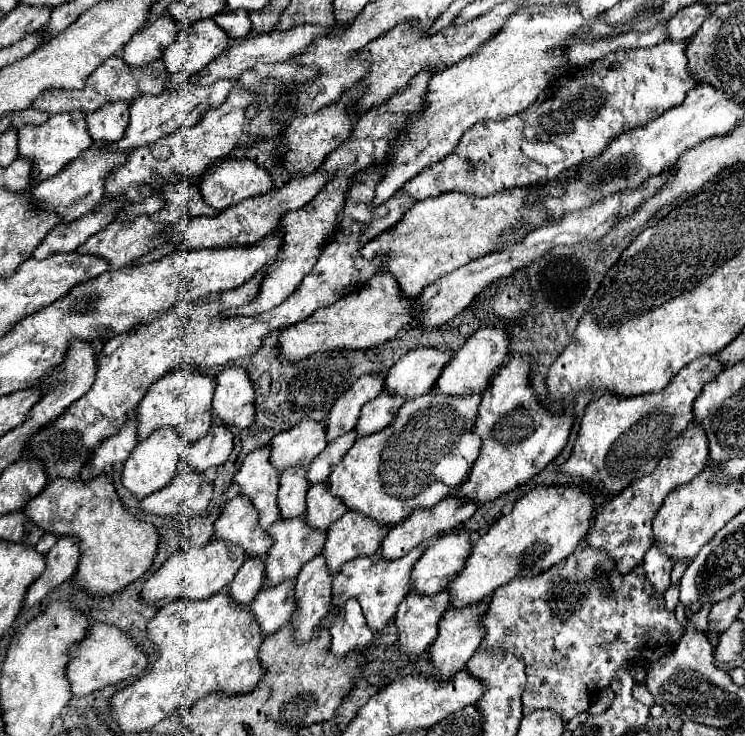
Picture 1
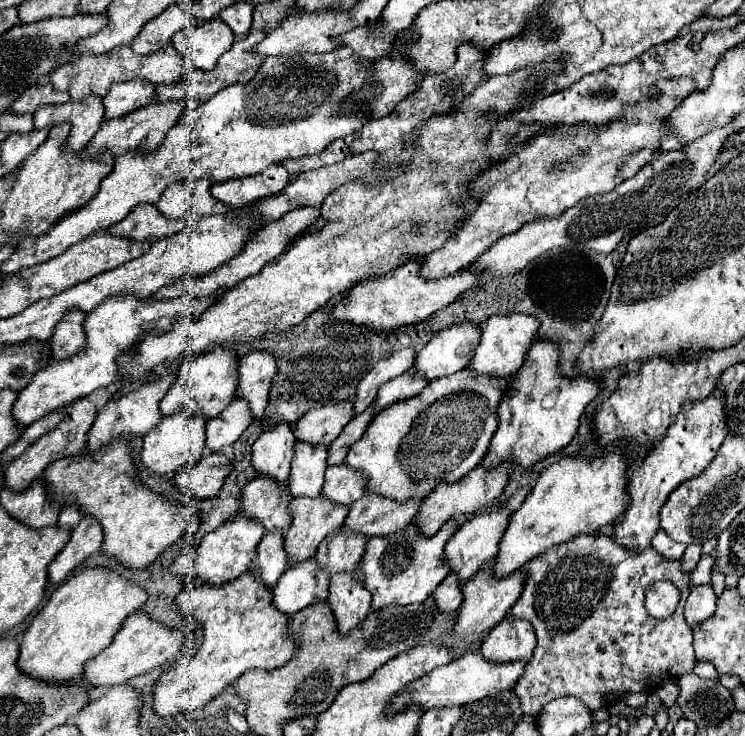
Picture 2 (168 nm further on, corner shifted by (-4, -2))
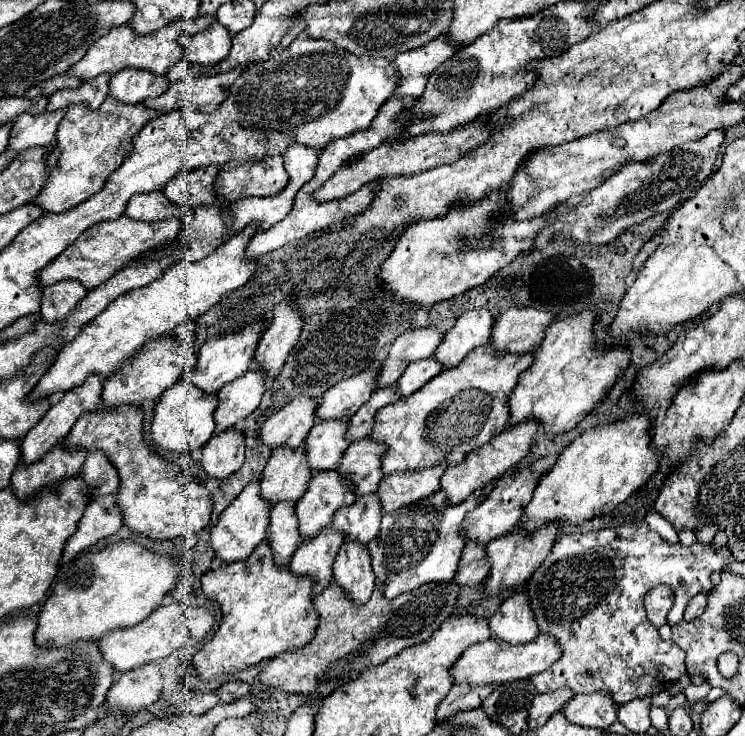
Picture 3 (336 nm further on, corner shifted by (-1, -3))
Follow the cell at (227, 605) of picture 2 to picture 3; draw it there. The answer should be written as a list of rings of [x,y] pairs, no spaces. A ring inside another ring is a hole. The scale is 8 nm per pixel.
[[[266,540],[254,548],[248,560],[242,560],[240,564],[226,564],[226,566],[220,566],[218,570],[210,570],[200,578],[200,582],[202,582],[204,596],[216,606],[220,606],[220,612],[222,612],[222,622],[214,638],[206,642],[206,646],[194,656],[194,662],[192,662],[200,680],[208,682],[214,678],[224,678],[224,676],[242,672],[278,654],[298,650],[314,638],[314,630],[318,624],[318,614],[310,600],[314,584],[312,580],[296,580],[296,576],[292,576],[286,566],[276,568],[272,564],[272,552],[268,552]]]

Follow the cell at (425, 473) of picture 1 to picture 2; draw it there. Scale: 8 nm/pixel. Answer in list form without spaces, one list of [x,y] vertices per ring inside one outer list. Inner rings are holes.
[[[461,369],[449,377],[433,379],[419,395],[399,401],[393,407],[385,407],[379,415],[373,417],[365,435],[351,445],[345,463],[339,467],[329,467],[325,473],[323,495],[333,503],[351,505],[355,499],[361,499],[363,491],[363,475],[355,475],[353,469],[363,471],[369,477],[367,491],[379,493],[397,501],[405,501],[411,497],[427,497],[439,483],[455,483],[465,473],[469,473],[475,465],[483,461],[487,455],[493,433],[497,431],[497,407],[509,389],[509,377],[493,377],[493,375],[473,375],[469,369]]]

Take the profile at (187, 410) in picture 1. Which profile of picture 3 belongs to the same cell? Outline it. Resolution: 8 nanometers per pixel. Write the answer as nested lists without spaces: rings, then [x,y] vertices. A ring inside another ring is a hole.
[[[256,320],[256,322],[250,322],[244,328],[236,330],[236,332],[214,336],[210,340],[206,340],[206,344],[198,350],[196,366],[192,370],[184,372],[182,378],[196,384],[196,388],[200,388],[204,394],[216,394],[226,382],[232,382],[236,378],[244,376],[252,368],[256,340],[260,340],[260,326],[262,326],[262,322]]]

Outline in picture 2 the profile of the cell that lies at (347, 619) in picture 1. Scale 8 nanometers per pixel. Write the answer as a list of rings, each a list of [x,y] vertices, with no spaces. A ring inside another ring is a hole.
[[[335,575],[331,577],[329,599],[331,609],[337,617],[337,627],[343,635],[357,627],[371,609],[371,593],[359,583],[359,575]]]

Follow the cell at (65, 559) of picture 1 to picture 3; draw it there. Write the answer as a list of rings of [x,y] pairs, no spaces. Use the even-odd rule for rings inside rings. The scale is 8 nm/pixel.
[[[114,494],[90,502],[84,510],[84,516],[78,522],[76,534],[72,534],[66,542],[62,564],[70,564],[80,552],[90,548],[98,540],[104,540],[110,534],[118,532],[120,526],[122,526],[122,516],[120,510],[116,508]]]

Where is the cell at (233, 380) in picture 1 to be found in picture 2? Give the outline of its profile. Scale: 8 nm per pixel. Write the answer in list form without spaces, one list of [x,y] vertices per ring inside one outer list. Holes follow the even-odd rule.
[[[251,351],[241,359],[237,393],[245,401],[249,401],[253,417],[261,417],[265,411],[275,373],[277,373],[277,363],[269,351]]]

